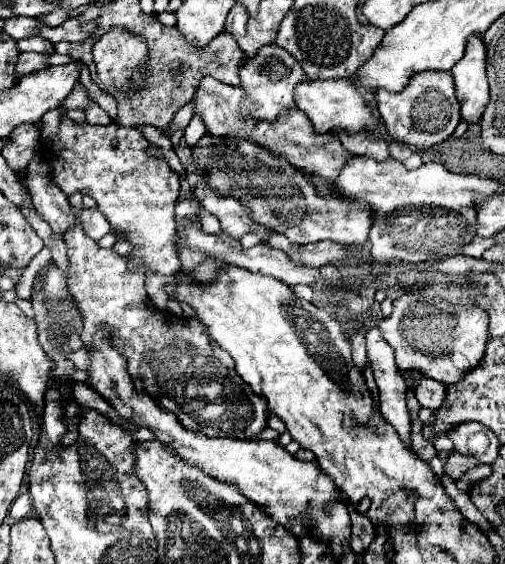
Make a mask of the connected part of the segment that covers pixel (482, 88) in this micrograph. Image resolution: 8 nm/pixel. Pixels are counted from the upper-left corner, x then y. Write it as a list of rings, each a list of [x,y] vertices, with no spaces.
[[[469,37],[467,53],[451,69],[461,103],[461,121],[477,123],[489,103],[489,83],[485,73],[485,47],[481,37]]]

